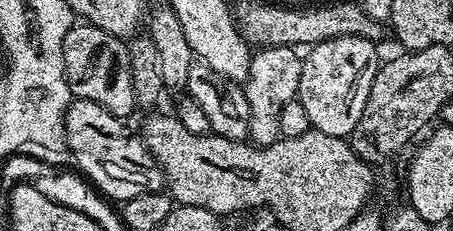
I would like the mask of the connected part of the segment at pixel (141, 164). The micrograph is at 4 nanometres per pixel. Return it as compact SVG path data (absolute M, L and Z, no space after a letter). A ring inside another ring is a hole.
M75 99L68 104L68 110L64 113L65 140L67 153L76 157L80 165L79 173L83 175L104 196L116 204L129 202L134 196L142 196L146 192L161 192L165 189L164 173L160 165L152 158L152 154L146 148L143 137L139 133L131 134L127 130L125 119L115 118L106 108L94 104L90 100Z

